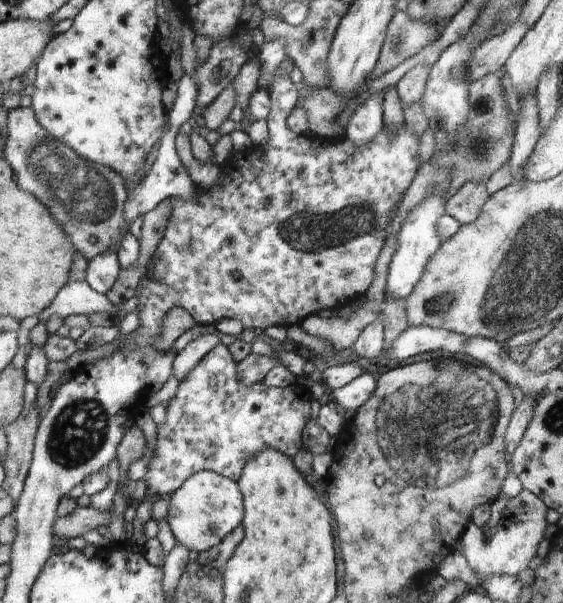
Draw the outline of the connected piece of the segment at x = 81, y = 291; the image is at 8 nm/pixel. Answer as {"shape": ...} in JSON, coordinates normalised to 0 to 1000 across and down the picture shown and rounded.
{"shape":[[[123,466],[115,476],[108,478],[101,494],[94,498],[80,516],[73,517],[69,534],[80,537],[89,524],[107,521],[114,531],[123,522],[151,522],[165,519],[208,521],[211,514],[231,517],[243,509],[243,491],[238,489],[215,504],[201,504],[187,488],[174,484],[151,466]]]}

